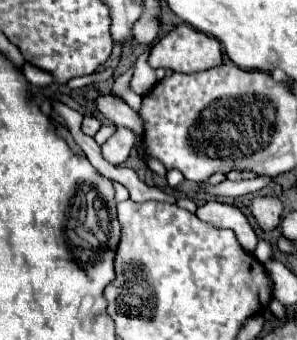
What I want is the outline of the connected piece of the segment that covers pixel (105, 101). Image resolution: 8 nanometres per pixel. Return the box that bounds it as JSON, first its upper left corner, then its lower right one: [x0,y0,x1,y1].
[96,96,144,136]

